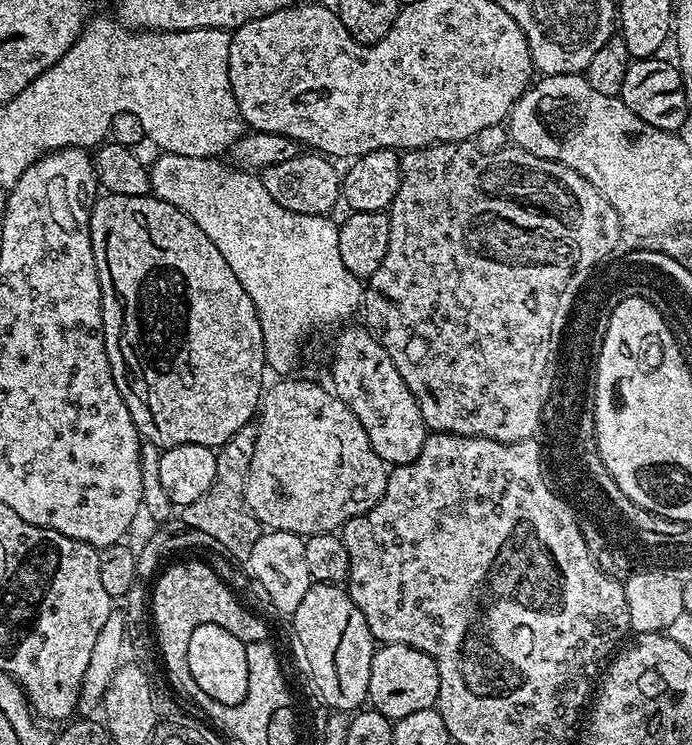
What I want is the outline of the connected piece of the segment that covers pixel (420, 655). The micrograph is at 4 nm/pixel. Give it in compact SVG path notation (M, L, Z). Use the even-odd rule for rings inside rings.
M380 644L373 651L366 700L375 711L395 722L406 718L406 714L415 716L418 710L432 708L436 703L437 694L436 663L425 652L405 644Z

